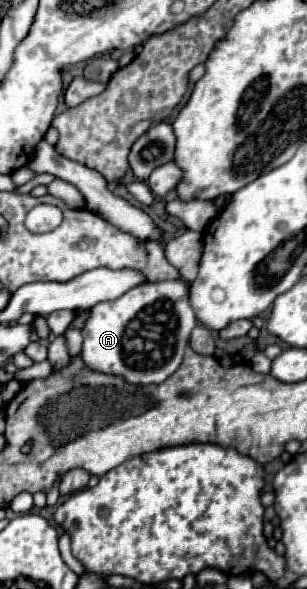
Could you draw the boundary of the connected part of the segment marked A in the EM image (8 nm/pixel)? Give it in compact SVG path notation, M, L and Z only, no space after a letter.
M186 281L144 283L116 301L98 303L90 309L90 319L82 329L82 359L90 369L120 375L128 383L162 383L182 363L190 331L196 325L198 321L190 307Z

